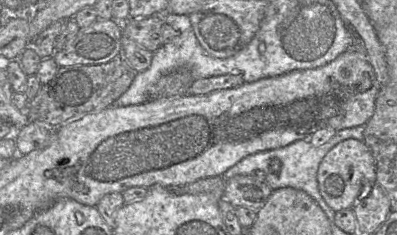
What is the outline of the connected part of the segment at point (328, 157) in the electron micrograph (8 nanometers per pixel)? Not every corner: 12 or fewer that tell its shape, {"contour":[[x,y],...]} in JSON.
{"contour":[[364,141],[334,146],[317,170],[335,212],[350,209],[376,182]]}

